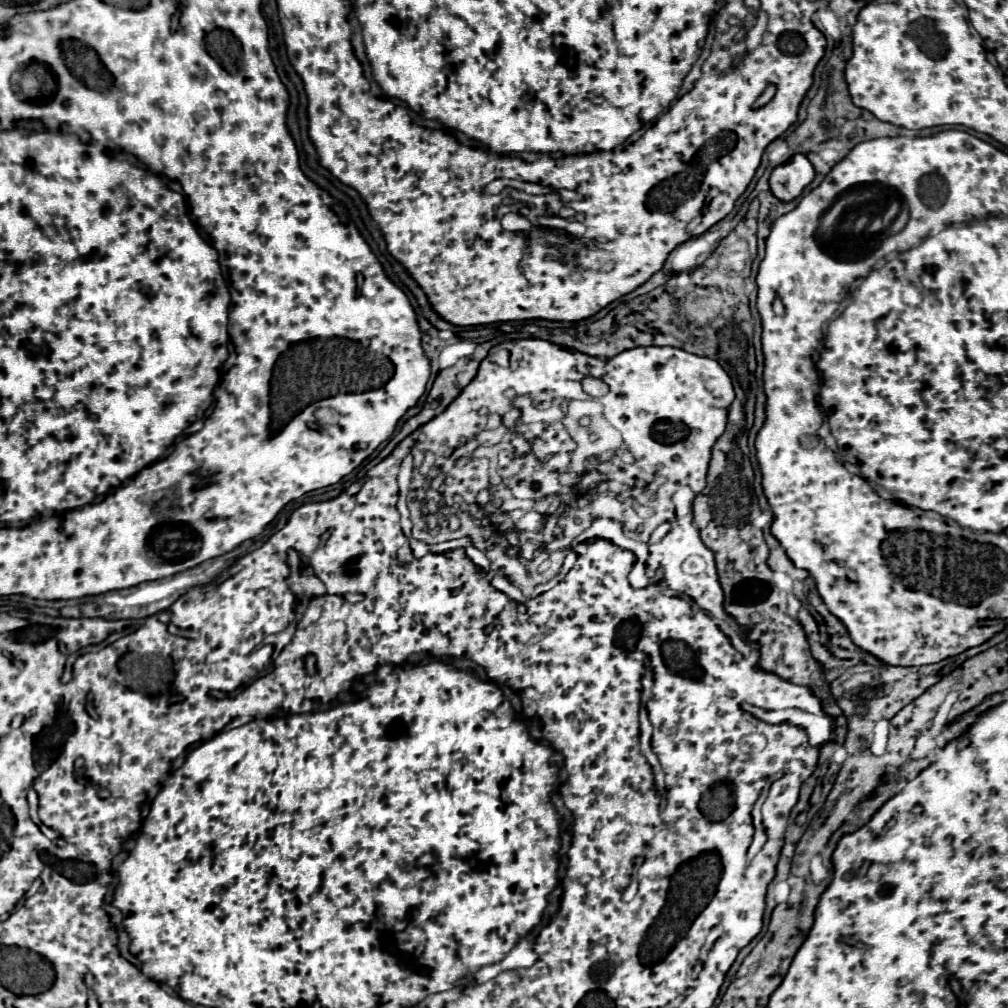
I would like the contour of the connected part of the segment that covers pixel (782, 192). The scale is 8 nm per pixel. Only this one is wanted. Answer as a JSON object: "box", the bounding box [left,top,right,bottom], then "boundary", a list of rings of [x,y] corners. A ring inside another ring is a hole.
{"box":[770,154,814,202],"boundary":[[[796,154],[790,158],[790,162],[774,168],[770,176],[770,190],[778,200],[790,202],[798,198],[812,180],[814,180],[812,164],[804,154]]]}

